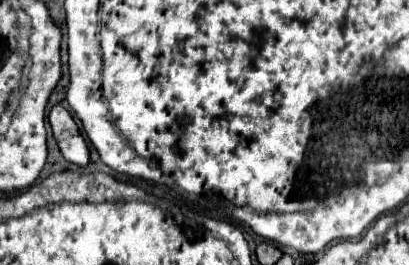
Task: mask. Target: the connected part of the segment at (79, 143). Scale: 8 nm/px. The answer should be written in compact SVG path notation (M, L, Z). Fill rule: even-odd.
M54 105L52 107L52 111L50 111L50 125L52 125L54 137L58 141L60 153L70 163L86 167L88 161L90 161L88 145L86 145L84 137L80 135L80 129L78 129L76 121L72 119L72 115L62 105Z

